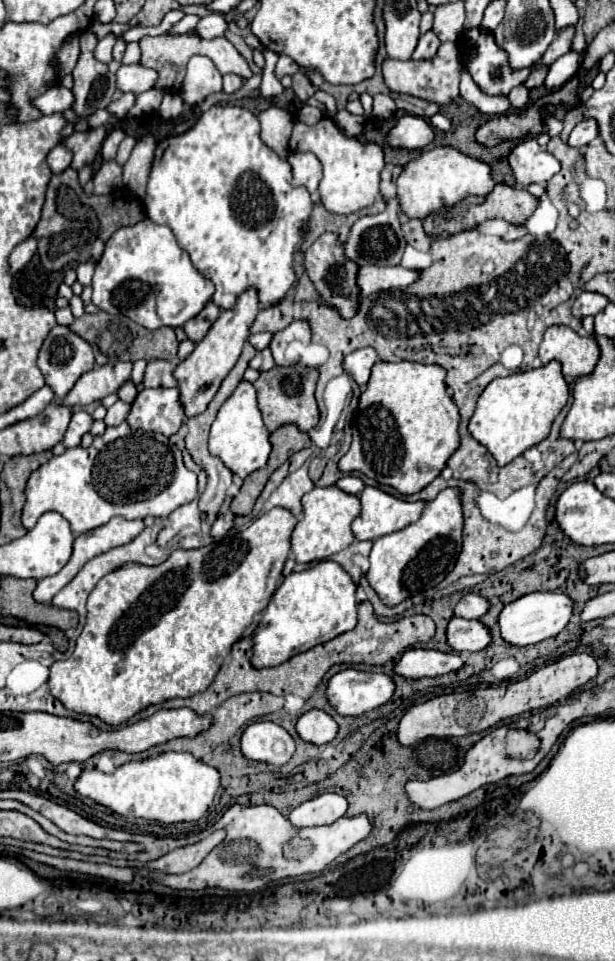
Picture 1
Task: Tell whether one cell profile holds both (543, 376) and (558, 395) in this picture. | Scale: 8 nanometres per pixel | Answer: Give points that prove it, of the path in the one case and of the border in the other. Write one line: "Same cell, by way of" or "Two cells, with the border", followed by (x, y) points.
Same cell, by way of (553, 383)

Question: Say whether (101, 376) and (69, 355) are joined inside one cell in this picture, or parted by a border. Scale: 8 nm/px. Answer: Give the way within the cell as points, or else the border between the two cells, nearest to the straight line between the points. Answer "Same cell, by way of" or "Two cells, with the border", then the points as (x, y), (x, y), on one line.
Two cells, with the border (59, 401), (64, 400), (66, 395), (72, 390), (72, 387), (78, 382), (78, 379), (95, 368), (96, 365)

